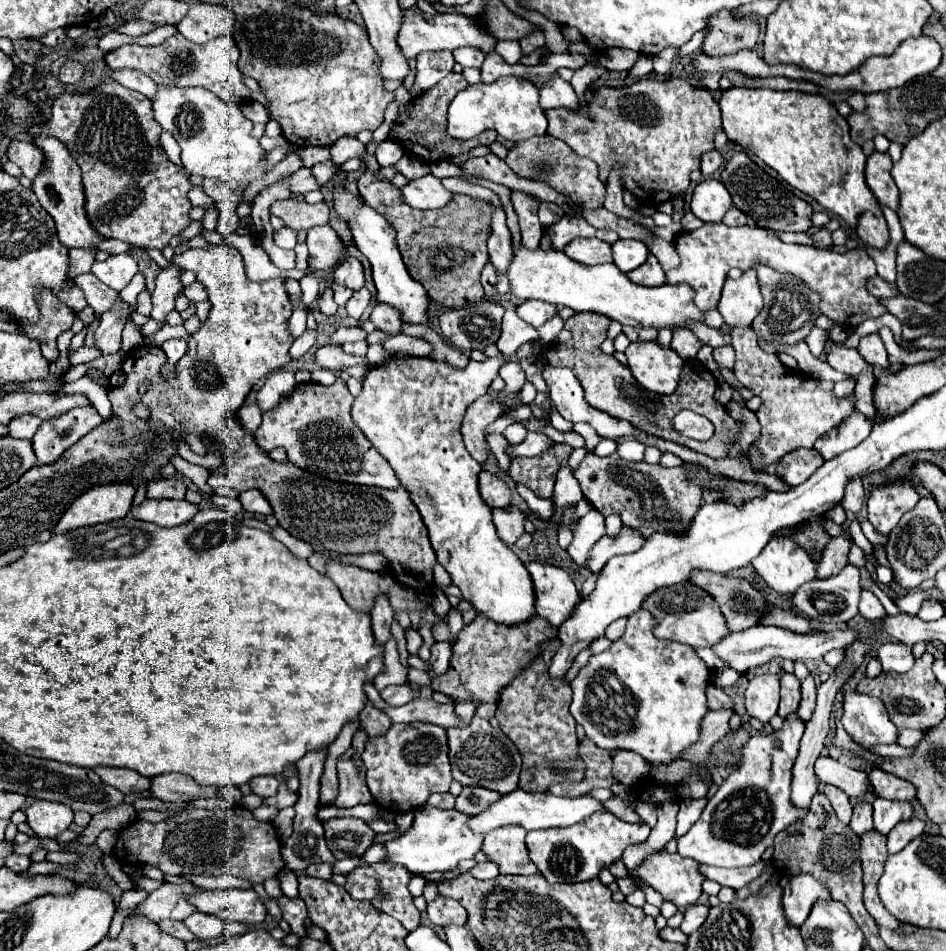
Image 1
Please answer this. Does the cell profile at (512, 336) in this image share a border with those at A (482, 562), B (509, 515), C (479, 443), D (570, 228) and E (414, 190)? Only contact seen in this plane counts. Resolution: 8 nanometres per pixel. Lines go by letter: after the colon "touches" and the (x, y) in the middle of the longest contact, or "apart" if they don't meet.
A: touches (517, 348)
B: apart
C: apart
D: apart
E: apart

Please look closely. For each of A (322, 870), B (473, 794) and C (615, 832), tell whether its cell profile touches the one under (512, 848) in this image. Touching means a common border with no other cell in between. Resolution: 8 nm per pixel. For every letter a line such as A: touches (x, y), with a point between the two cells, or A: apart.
A: apart
B: apart
C: touches (528, 853)

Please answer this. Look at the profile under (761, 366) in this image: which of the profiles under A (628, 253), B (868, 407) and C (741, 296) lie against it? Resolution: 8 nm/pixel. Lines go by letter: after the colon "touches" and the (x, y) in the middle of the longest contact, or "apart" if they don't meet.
A: apart
B: touches (853, 402)
C: touches (741, 326)

